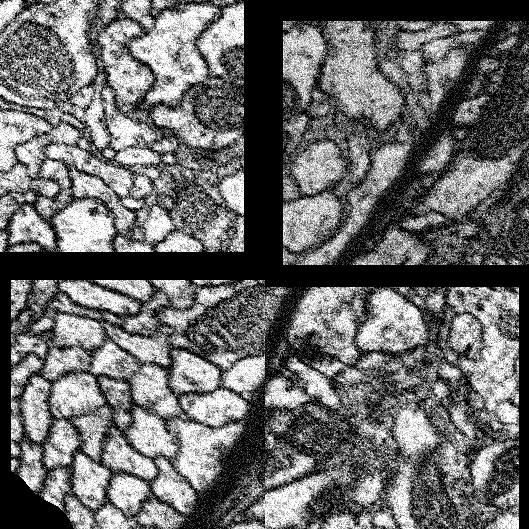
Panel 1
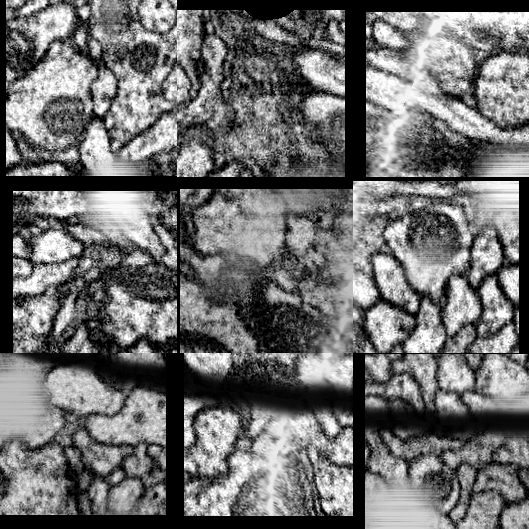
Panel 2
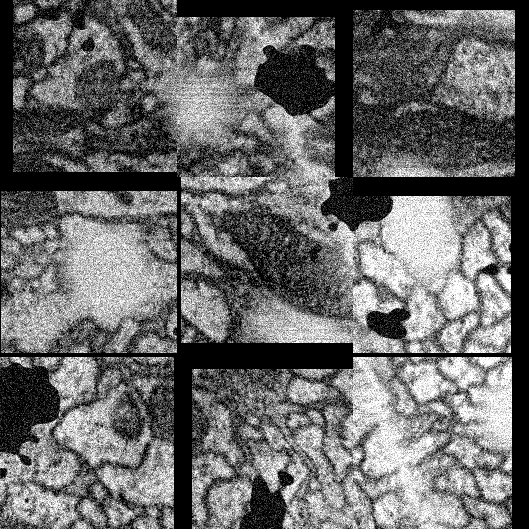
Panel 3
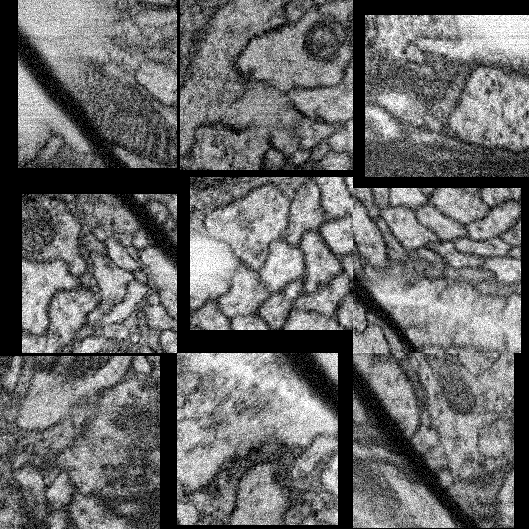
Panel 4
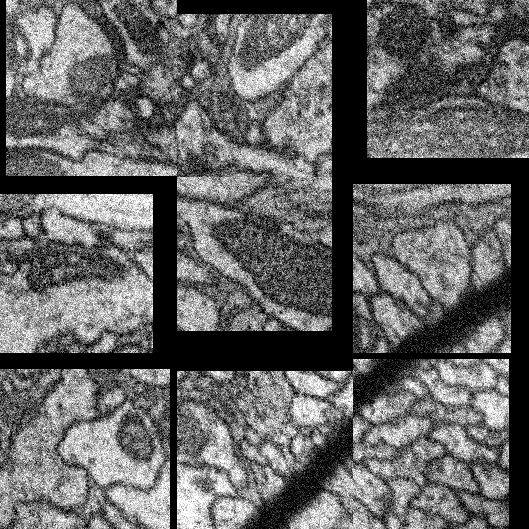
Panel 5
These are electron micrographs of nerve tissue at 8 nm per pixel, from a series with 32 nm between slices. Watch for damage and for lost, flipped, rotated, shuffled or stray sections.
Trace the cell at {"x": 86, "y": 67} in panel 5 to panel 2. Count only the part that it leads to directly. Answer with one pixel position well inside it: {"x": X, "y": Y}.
{"x": 49, "y": 106}

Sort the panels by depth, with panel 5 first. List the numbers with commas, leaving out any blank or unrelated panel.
5, 3, 4, 1, 2

